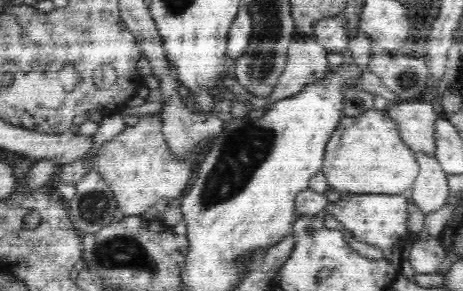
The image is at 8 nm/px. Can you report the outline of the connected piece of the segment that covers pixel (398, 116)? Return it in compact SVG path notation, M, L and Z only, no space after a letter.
M399 101L388 106L387 114L395 121L402 141L414 152L435 155L435 123L442 114L438 102Z

